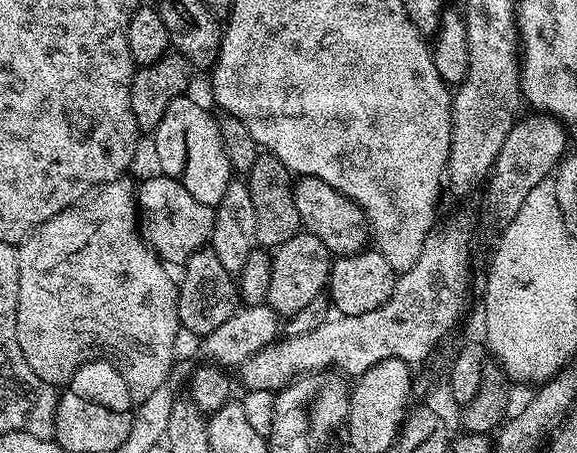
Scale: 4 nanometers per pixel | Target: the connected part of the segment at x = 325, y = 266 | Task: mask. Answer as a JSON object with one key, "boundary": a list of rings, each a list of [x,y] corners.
{"boundary":[[[301,231],[286,239],[286,243],[276,246],[271,254],[270,291],[266,304],[281,318],[293,317],[310,299],[321,296],[328,284],[328,275],[332,272],[333,254],[328,252],[326,243],[313,233]]]}

